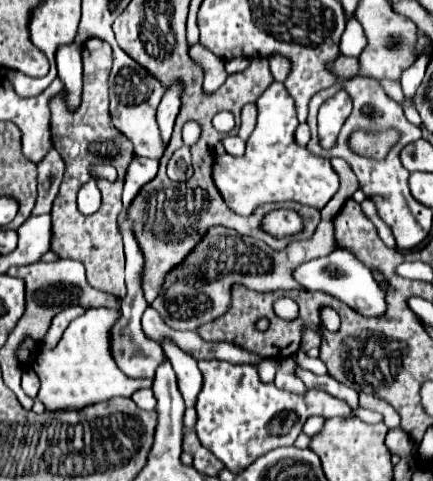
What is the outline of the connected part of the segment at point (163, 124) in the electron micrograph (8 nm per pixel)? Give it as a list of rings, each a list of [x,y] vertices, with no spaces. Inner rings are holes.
[[[175,85],[173,89],[169,89],[159,107],[157,107],[157,125],[159,125],[159,131],[161,131],[161,141],[163,143],[169,143],[169,137],[171,137],[171,131],[173,131],[173,123],[175,123],[175,117],[179,113],[179,101],[181,97],[181,85]]]

